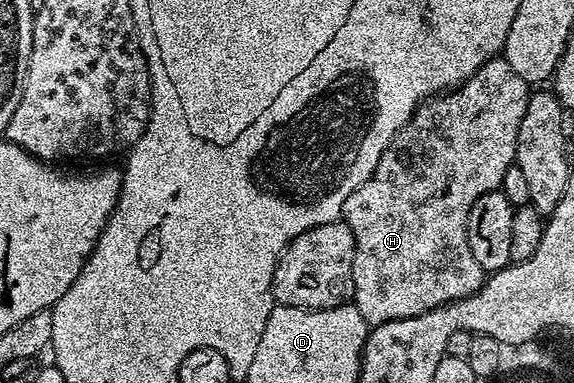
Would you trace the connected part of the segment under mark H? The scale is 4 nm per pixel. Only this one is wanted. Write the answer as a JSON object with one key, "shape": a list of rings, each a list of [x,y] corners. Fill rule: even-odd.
{"shape":[[[504,58],[490,59],[472,79],[463,82],[463,86],[434,96],[426,103],[421,103],[415,111],[415,116],[400,129],[397,137],[389,145],[389,149],[385,149],[379,162],[379,168],[375,170],[375,176],[369,181],[365,181],[365,185],[361,185],[361,189],[357,189],[357,193],[353,193],[353,197],[349,197],[349,201],[345,201],[342,222],[347,223],[349,229],[353,229],[355,238],[353,305],[371,327],[379,327],[382,323],[389,321],[408,319],[417,317],[421,313],[429,313],[433,309],[444,307],[447,303],[456,303],[458,299],[467,299],[475,291],[483,288],[485,273],[481,269],[481,265],[477,265],[477,261],[473,257],[473,249],[469,249],[469,233],[467,232],[469,213],[473,209],[477,197],[481,197],[487,191],[500,190],[506,170],[514,164],[517,129],[521,129],[521,117],[525,117],[528,94],[529,84],[522,80],[517,73],[513,73],[513,69],[509,67]]]}

